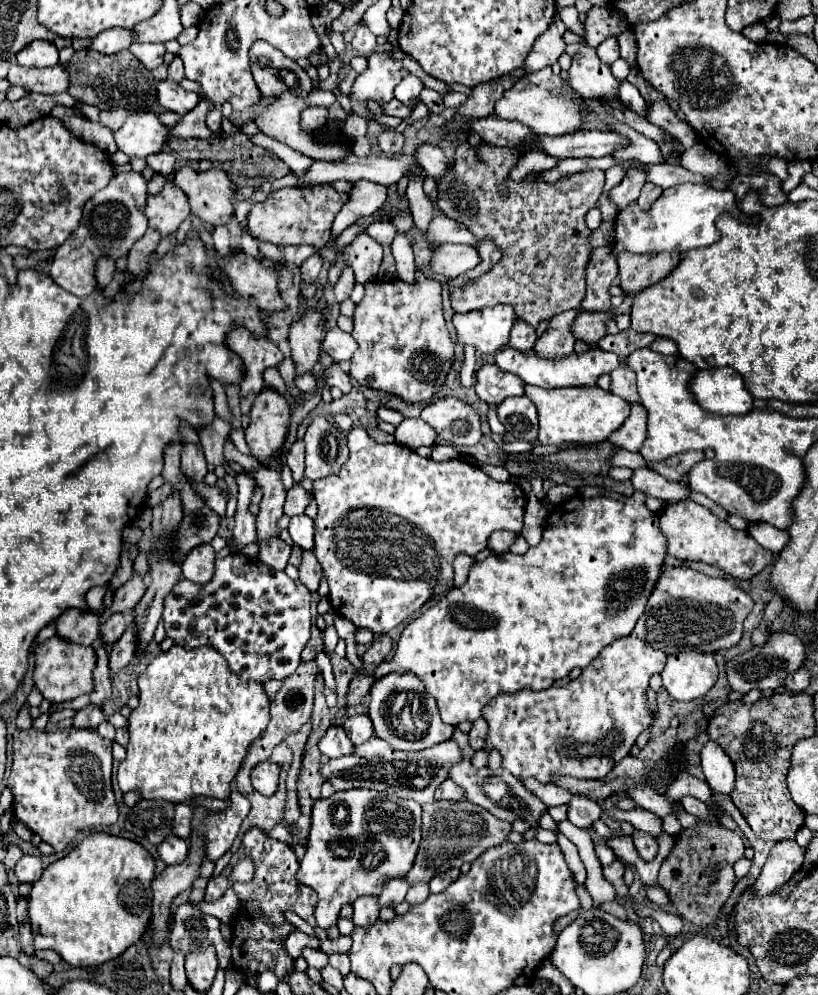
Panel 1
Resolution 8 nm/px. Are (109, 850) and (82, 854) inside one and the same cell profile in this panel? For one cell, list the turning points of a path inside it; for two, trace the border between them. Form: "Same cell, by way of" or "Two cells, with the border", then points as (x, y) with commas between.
Same cell, by way of (95, 852)

